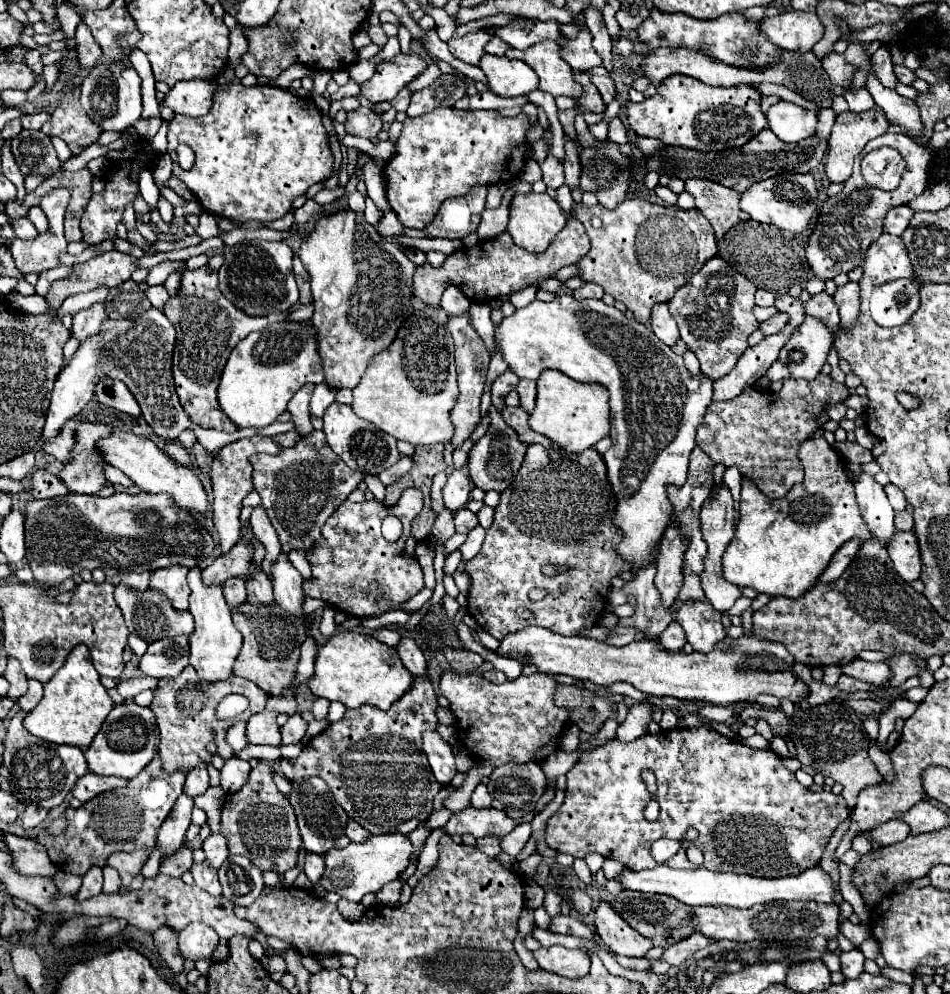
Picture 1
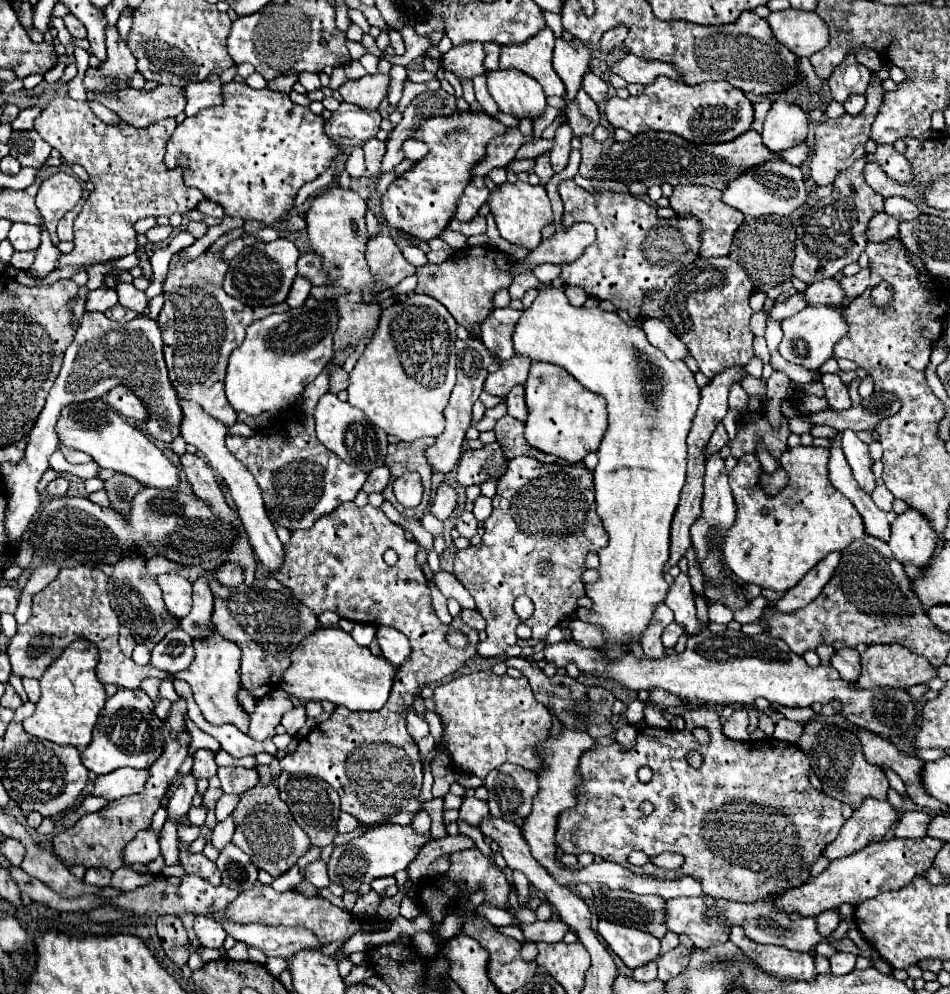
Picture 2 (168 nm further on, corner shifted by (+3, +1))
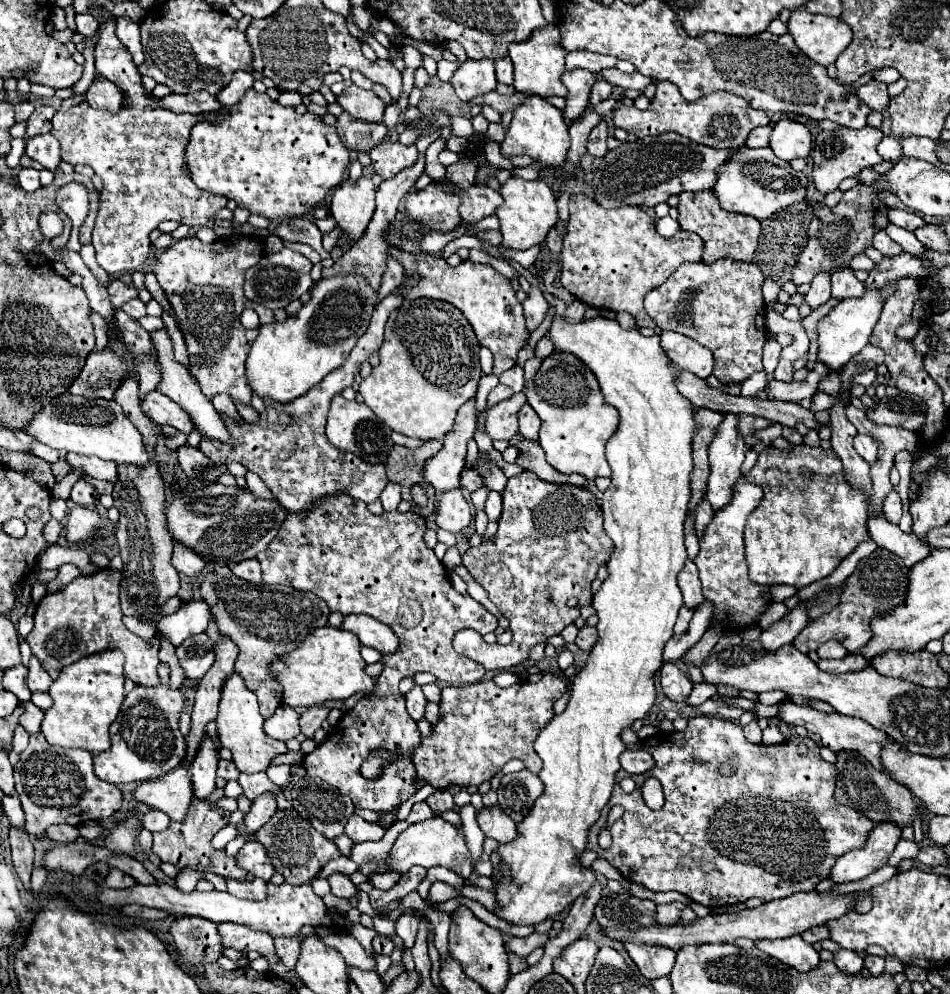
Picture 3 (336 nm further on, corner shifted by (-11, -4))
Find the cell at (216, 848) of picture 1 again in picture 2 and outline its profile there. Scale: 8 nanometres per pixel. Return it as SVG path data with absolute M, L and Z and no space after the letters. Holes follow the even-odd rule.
M230 815L230 817L226 817L224 821L216 823L214 833L212 833L212 845L214 845L216 849L222 849L226 843L230 843L230 841L232 841L234 829L236 829L236 825L234 825L232 815Z

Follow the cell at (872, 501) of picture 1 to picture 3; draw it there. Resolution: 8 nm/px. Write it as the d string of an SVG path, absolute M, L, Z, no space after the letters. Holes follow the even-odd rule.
M858 434L854 438L854 450L870 464L874 466L876 460L878 460L878 448L876 448L876 440L872 436L866 436L866 434Z

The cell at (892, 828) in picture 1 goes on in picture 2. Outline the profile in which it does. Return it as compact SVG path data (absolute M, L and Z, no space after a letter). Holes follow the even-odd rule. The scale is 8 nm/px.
M912 811L912 813L902 813L894 833L896 837L926 837L926 825L930 825L930 813L926 811Z

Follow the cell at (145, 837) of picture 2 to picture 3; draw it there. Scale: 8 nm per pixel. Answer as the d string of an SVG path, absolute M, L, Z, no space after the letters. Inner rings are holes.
M216 788L206 800L192 800L190 808L188 808L188 818L186 822L172 822L164 832L156 832L154 834L154 846L152 852L162 860L162 862L172 862L178 870L182 870L184 866L190 866L194 870L200 872L214 872L220 874L224 878L232 878L232 880L244 880L246 874L244 870L240 870L234 862L234 858L228 858L224 852L218 852L212 848L210 840L212 836L224 828L228 824L228 812L218 808L216 802L224 798L224 790Z

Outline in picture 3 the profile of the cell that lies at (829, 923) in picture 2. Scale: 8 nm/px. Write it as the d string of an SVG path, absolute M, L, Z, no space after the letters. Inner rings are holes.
M816 926L816 928L812 928L812 930L806 930L804 934L802 934L802 938L806 940L806 942L810 942L810 944L814 944L814 942L822 942L822 940L826 940L828 938L828 934L830 934L830 930L828 930L828 926Z

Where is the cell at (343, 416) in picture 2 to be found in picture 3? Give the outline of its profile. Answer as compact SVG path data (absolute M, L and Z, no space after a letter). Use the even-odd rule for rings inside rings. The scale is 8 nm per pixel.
M336 394L332 398L330 412L328 412L326 436L336 448L352 452L368 464L386 464L388 454L394 448L394 442L392 442L390 434L392 434L392 430L366 404L360 404L356 400L350 402L342 394Z

